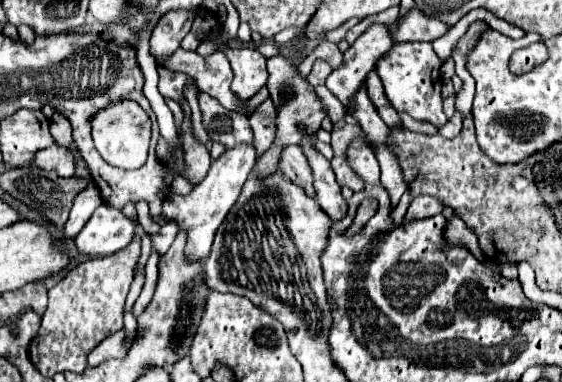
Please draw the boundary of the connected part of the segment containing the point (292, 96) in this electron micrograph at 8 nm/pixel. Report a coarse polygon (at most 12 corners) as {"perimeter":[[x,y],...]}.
{"perimeter":[[292,58],[268,60],[276,140],[256,162],[258,178],[278,170],[286,144],[300,144],[326,118]]}

